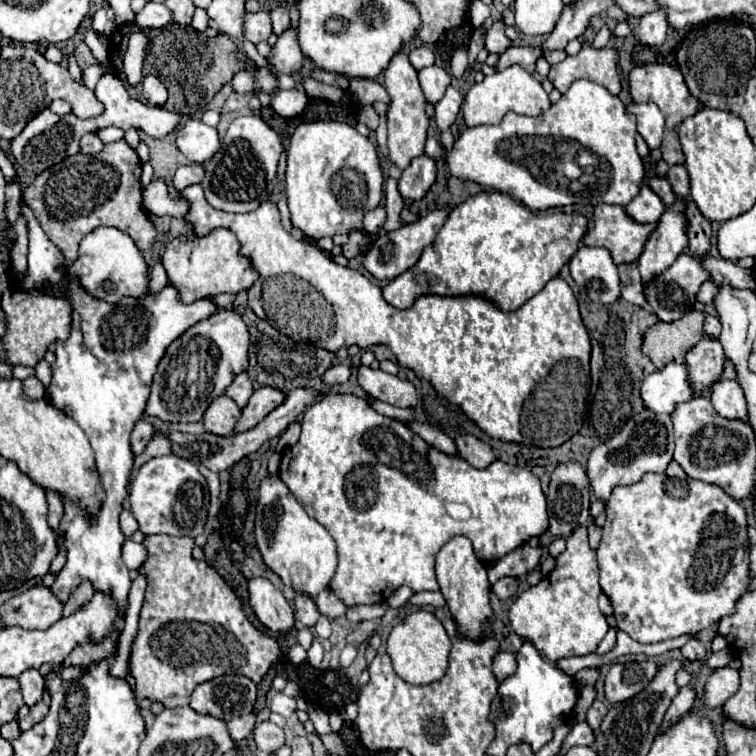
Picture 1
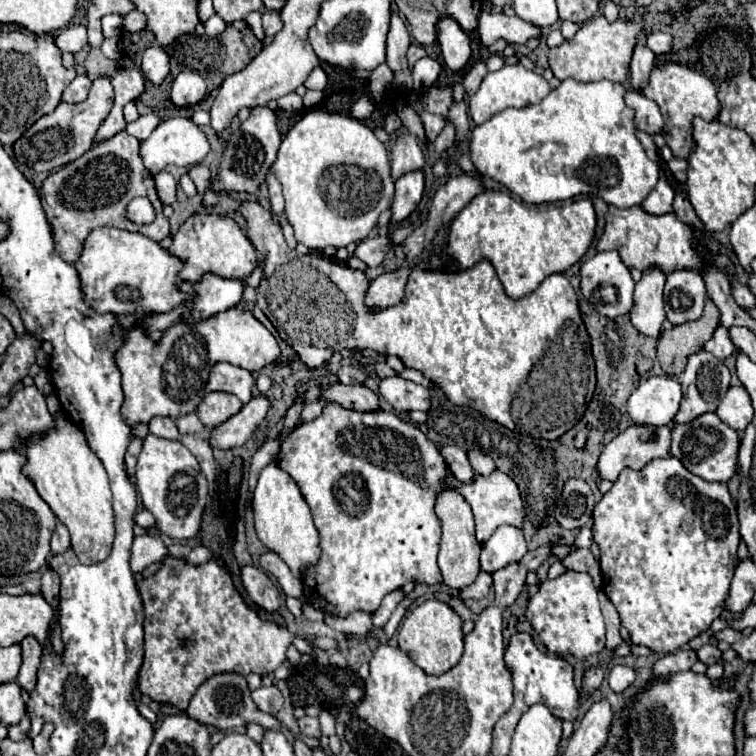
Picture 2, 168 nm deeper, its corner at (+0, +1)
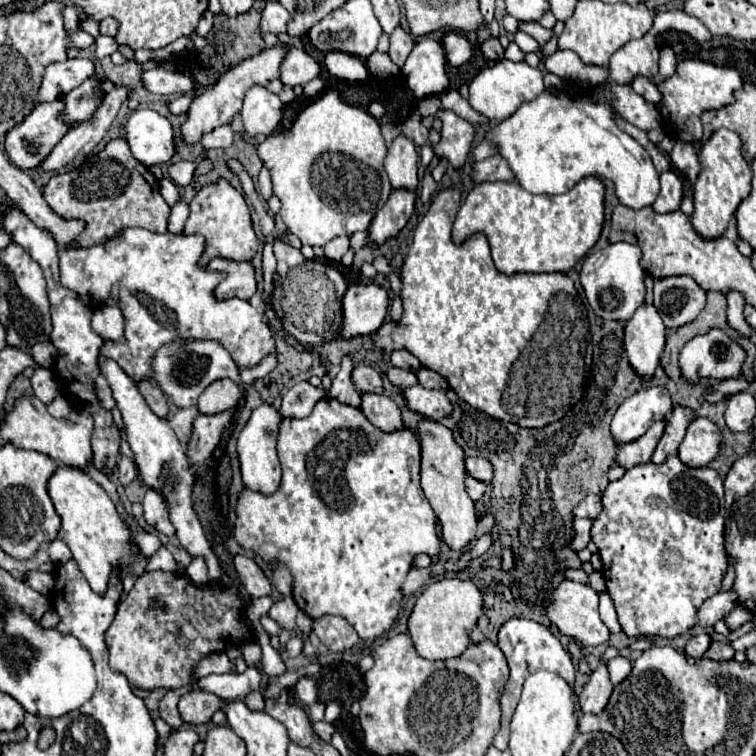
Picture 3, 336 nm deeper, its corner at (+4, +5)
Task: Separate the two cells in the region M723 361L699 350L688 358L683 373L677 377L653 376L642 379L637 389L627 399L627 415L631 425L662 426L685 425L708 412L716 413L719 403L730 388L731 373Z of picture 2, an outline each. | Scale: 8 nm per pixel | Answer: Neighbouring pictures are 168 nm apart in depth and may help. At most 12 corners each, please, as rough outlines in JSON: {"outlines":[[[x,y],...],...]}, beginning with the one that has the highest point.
{"outlines":[[[699,350],[688,358],[672,426],[716,413],[730,388],[723,361]],[[647,377],[627,399],[635,426],[672,426],[676,377]]]}

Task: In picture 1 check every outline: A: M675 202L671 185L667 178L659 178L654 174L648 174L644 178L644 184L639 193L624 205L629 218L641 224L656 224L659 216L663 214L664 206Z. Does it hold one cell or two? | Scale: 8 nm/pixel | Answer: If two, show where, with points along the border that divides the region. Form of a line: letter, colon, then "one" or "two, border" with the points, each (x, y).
A: two, border (644, 184), (658, 196), (664, 205)

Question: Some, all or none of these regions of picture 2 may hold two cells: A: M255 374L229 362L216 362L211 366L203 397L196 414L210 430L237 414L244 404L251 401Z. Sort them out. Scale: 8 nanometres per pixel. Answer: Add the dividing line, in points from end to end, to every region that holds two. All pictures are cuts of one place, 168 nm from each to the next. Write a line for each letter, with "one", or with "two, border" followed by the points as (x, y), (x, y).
A: two, border (206, 393), (216, 390), (227, 391), (232, 393), (243, 404)

